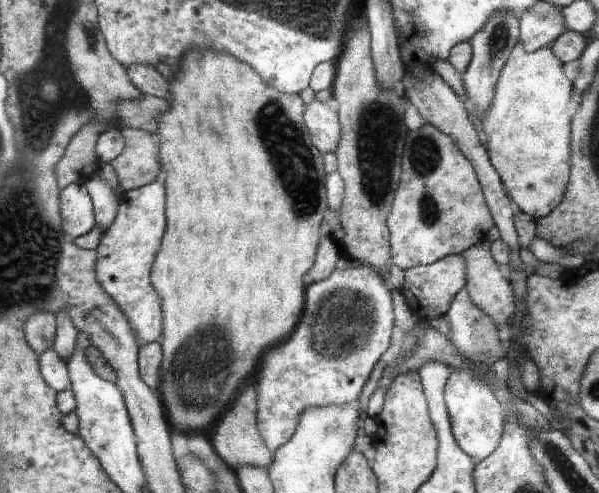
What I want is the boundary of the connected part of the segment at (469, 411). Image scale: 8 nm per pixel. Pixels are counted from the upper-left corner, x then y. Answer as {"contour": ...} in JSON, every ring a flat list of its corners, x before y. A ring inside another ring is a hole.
{"contour":[[460,368,458,372,451,372,443,387,443,400,449,410,450,425,457,444,473,460,480,462,498,448,506,415,502,403,493,392,493,386,489,380,484,384,479,373,479,370,472,372]]}

